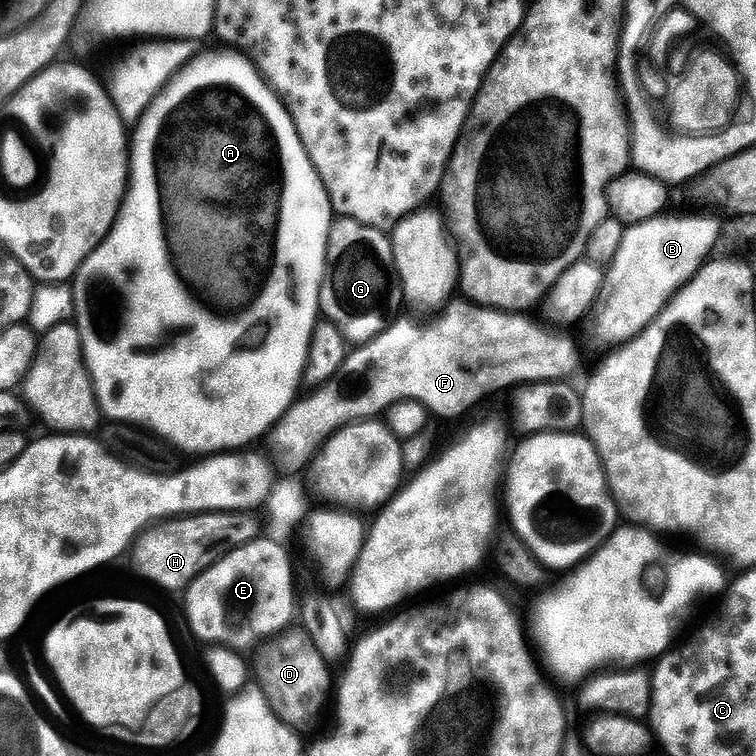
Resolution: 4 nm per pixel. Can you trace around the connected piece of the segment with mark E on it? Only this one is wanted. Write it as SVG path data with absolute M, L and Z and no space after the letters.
M257 538L246 546L235 548L200 575L186 589L183 597L184 612L188 615L188 624L192 627L193 634L198 639L205 640L205 645L220 645L241 654L248 654L255 644L263 645L293 627L298 616L296 572L292 569L292 556L284 548L285 545L279 540Z

